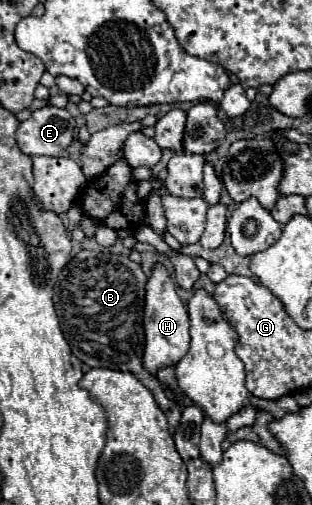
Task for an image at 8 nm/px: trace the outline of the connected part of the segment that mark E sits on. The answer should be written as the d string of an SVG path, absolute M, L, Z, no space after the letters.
M47 105L33 111L17 129L17 141L27 155L61 155L75 139L77 123L67 109Z

